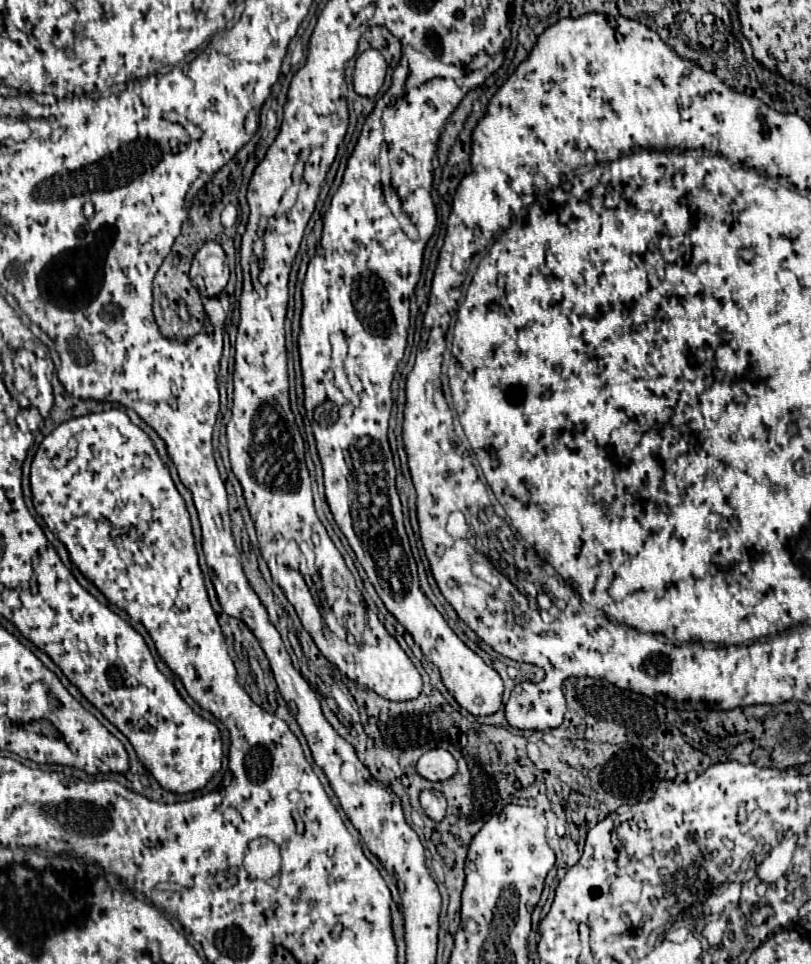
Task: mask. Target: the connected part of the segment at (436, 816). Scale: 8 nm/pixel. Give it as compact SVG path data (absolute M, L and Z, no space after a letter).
M425 789L421 791L419 795L419 803L421 803L421 809L425 811L425 815L433 821L441 821L445 817L445 809L447 809L447 803L445 803L445 797L435 791L435 789Z

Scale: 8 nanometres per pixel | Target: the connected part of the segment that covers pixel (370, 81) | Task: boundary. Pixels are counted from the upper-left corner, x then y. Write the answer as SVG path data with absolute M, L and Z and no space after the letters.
M367 49L357 57L355 63L355 73L353 73L353 83L355 83L355 93L363 97L375 97L385 81L387 73L387 63L377 49Z

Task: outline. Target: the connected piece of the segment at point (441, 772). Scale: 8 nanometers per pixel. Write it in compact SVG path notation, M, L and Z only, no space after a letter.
M433 749L421 755L417 761L417 771L429 781L445 781L457 773L457 761L445 749Z

